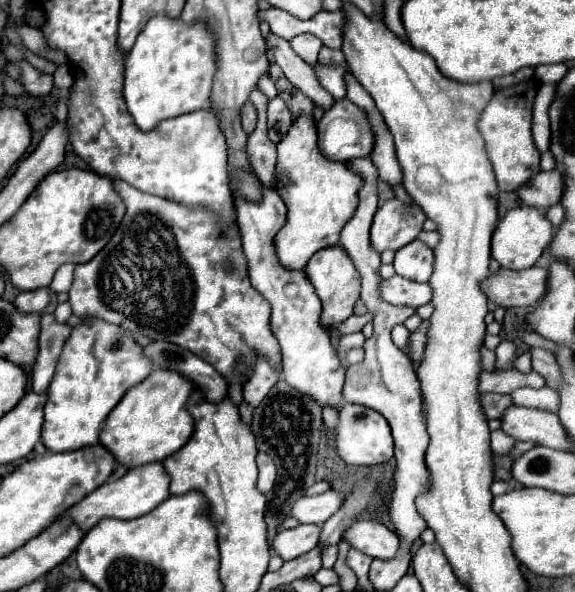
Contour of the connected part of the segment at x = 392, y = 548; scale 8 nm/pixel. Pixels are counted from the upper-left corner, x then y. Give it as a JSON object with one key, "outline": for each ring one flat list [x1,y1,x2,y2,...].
{"outline":[[359,519,355,521,343,537,359,551,367,551,367,555,375,559,393,559,399,551,399,537,395,531,387,529,385,525,371,521,371,519]]}

